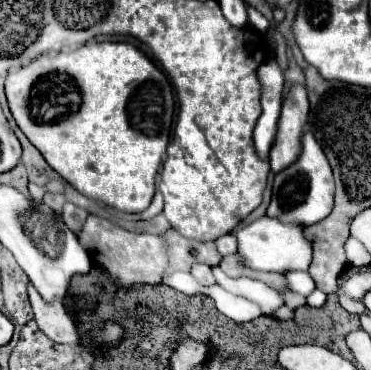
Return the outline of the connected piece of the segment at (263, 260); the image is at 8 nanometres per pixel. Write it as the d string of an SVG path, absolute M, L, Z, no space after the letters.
M266 215L250 225L244 225L242 229L236 231L240 263L254 271L274 271L274 273L306 271L312 261L312 245L306 241L302 231L304 231L302 227L286 225Z

